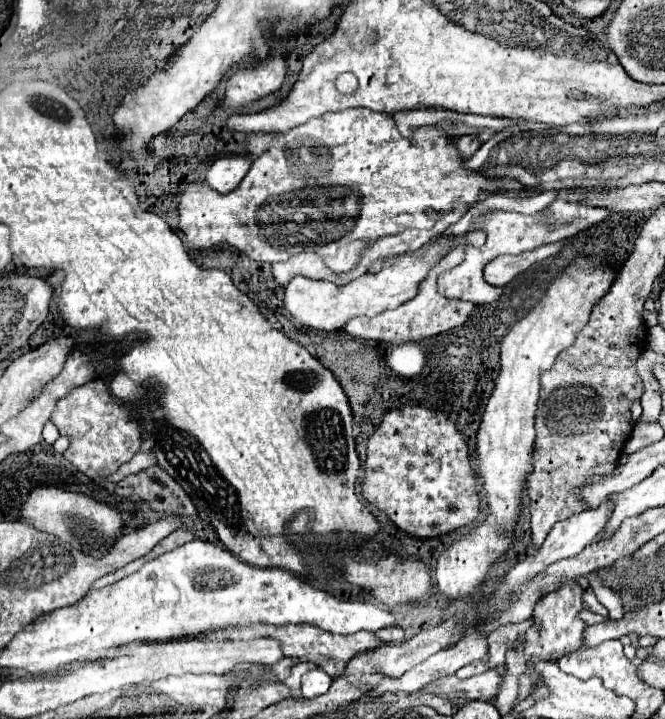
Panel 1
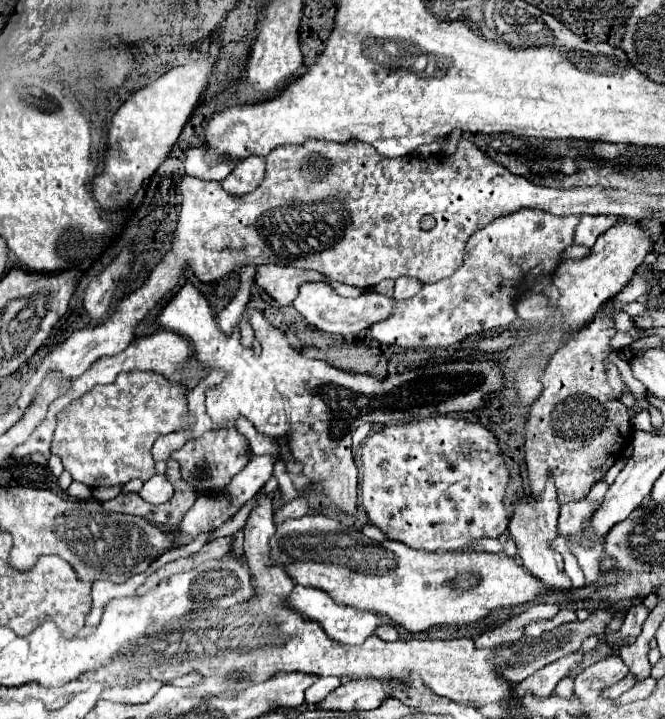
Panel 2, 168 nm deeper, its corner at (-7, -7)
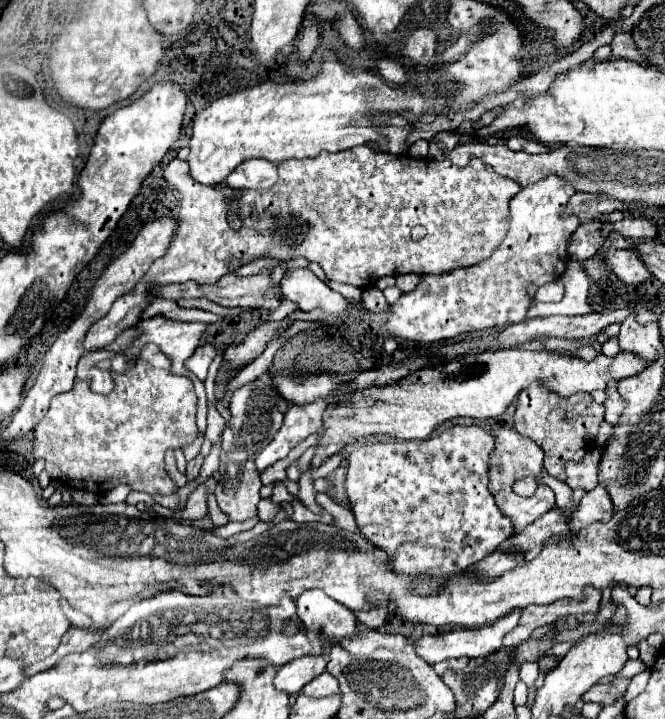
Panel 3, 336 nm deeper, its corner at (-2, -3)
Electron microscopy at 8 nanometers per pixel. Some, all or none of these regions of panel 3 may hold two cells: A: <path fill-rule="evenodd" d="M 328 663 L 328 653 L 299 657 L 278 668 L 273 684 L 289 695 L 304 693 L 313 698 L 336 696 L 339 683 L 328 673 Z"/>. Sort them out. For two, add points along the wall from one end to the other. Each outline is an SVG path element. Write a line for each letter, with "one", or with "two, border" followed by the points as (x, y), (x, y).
A: two, border (326, 670), (312, 678), (301, 689), (301, 692)

